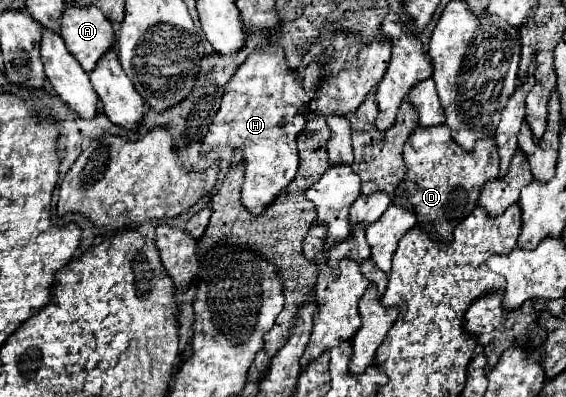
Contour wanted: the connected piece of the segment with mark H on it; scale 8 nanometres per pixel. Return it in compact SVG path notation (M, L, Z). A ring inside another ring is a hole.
M267 43L253 49L225 85L221 107L209 125L209 133L203 137L203 153L209 153L219 145L243 151L241 159L247 165L241 201L255 215L259 215L261 209L267 207L295 177L299 165L297 135L307 121L307 101L311 101L311 93L315 93L321 73L321 61L309 63L305 71L291 69L283 47Z

